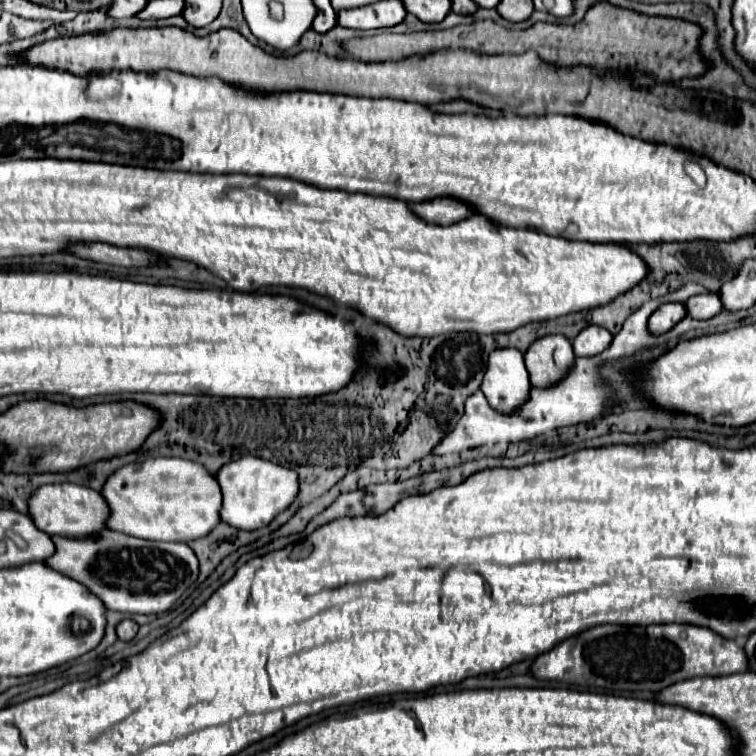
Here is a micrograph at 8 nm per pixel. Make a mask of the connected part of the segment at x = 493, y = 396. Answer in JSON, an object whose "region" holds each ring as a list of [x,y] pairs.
{"region":[[[514,347],[492,351],[480,389],[496,411],[518,411],[532,389],[524,355]]]}

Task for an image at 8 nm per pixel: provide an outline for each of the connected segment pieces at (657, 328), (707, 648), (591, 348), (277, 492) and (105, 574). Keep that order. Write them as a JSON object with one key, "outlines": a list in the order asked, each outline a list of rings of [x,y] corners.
{"outlines":[[[[666,303],[654,311],[654,315],[648,319],[648,331],[652,335],[668,333],[678,321],[686,317],[686,307],[682,303]]],[[[598,625],[564,639],[558,647],[536,657],[532,673],[544,681],[594,685],[610,691],[662,691],[682,679],[730,675],[748,671],[744,649],[722,635],[698,625]]],[[[590,325],[582,333],[578,333],[572,347],[574,347],[574,355],[578,355],[578,357],[594,357],[594,355],[606,351],[606,347],[610,347],[610,343],[612,343],[612,335],[604,327]]],[[[252,455],[224,465],[216,473],[216,479],[224,493],[220,517],[222,521],[238,529],[260,529],[270,525],[298,497],[298,475],[294,475],[294,471]]],[[[110,529],[92,539],[68,539],[60,535],[52,539],[56,553],[46,559],[46,565],[84,583],[110,611],[144,615],[168,611],[200,575],[198,557],[186,543],[154,543]]]]}

